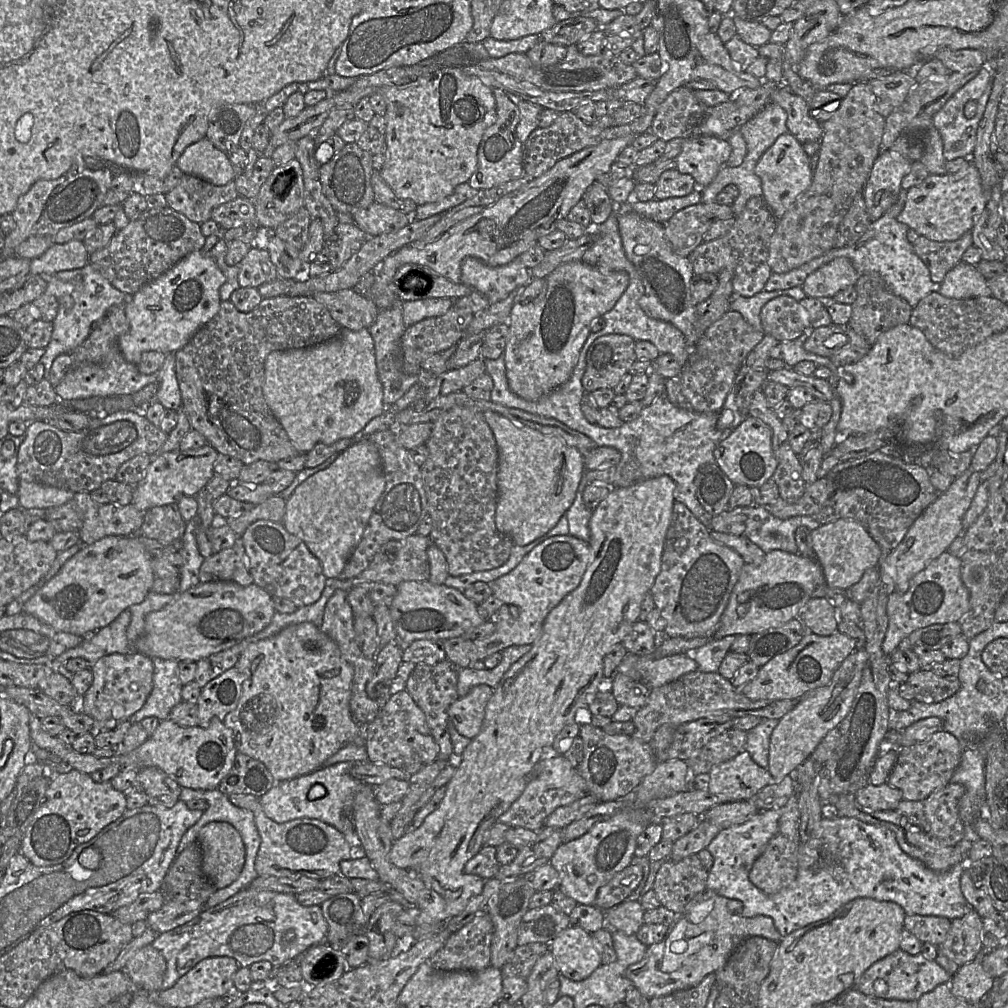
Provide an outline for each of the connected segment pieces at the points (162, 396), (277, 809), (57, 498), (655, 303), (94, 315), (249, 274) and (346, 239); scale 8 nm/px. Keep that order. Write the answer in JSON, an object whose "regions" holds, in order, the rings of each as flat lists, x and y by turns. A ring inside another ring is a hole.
{"regions":[[[175,353,166,354,160,368,156,400,165,409,178,410,182,405,179,384,175,373]],[[340,762,327,767,320,767,314,772,303,775,291,780,276,782,275,785,263,796,259,798,260,804,265,815,276,823,286,823,295,819,310,818,317,819,335,827,343,833,346,840,355,850,360,847,360,840,357,838,357,833,354,828,348,828,342,821,342,811,345,805,353,805,356,794,366,785,362,781,350,775,350,769,354,763,361,762]],[[19,479,17,496,22,509,58,507,71,501,74,495,70,490]],[[616,212,619,233,627,259,633,264,644,287,639,305,651,318,669,322,685,336,692,348,698,341,694,330,696,305,692,302,694,273,687,257,675,254,666,238,665,224,641,217,635,212]],[[87,263,82,268,73,270,62,270,54,275,41,273,41,276,47,281,47,293,56,297,59,303,58,313,53,320,53,332,51,340,45,348,45,353,40,359,40,363,47,364,46,379,49,377,50,369,53,361,61,354,70,353,80,346,89,336,91,330,97,325,109,308,115,305,127,303,127,298,132,295,125,294,116,289,98,270,95,264],[76,275,83,276,83,284,80,287,75,287,71,282],[70,295,75,303,72,308,67,308,64,304,63,297]],[[262,244,252,246,246,256,238,264,240,271,238,282,240,287,254,287,269,283,278,277,270,253]],[[339,223,335,228,335,240,325,242,332,271,339,270,370,239,355,223]]]}

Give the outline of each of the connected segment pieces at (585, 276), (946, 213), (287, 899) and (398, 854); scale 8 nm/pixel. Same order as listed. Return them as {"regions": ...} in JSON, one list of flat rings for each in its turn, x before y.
{"regions":[[[582,261,560,265,541,279,531,279,519,292,510,312,507,324,509,334,504,351,506,377,510,390,527,401,536,401,563,385,576,366,580,351,586,342,593,320,610,311,627,289,626,272,599,271]],[[970,161,955,174,929,175,921,184,908,189,904,208,898,215,897,220,907,225,909,229,914,230,919,236,938,242,954,241,972,229,986,203,986,193,982,188,980,174]],[[245,888,222,903,203,910,189,922,159,934,151,945,165,958,167,969,161,989,172,987,201,960,208,957,231,957,239,967,250,967,253,963,269,961,275,967,283,967,288,961,303,954,310,947,326,940,328,924,320,905,302,906,294,894,279,893,269,890]],[[667,475,626,488,611,488,590,519,590,563,580,585,550,611,531,650,508,669,494,689,482,728,464,749,439,807,421,826,394,841,389,854,391,862,399,868,415,870,429,890,429,901,415,905,420,910,419,925,448,921,465,909,471,897,482,892,486,880,465,873,465,864,484,846,484,836,490,827,523,793,535,765,544,755,552,753,552,744,560,730,569,723,593,716,589,714,588,704,607,682,603,674,604,658,616,644,623,643,639,620,643,600,661,571,675,488,675,481]]]}

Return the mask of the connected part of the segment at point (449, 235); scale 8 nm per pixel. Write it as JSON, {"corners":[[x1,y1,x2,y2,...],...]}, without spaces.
{"corners":[[625,136,610,140,602,140,594,146,584,148,567,158,559,160,542,176,529,180,523,187,502,197,498,202,481,213,473,215,452,226,436,241,425,245,421,249,407,245,395,251,385,258,380,267,376,270,377,275,383,279,383,281,387,281,390,284,393,283,394,276,399,268,411,264,427,268,453,283,461,283,461,263,465,258,476,258,491,267,508,264,530,247,537,245,539,238,553,232,555,230,555,223,567,217,569,211,582,200,585,192,596,179,609,171,611,165,616,162,619,153,627,146,630,146,634,138,634,136]]}

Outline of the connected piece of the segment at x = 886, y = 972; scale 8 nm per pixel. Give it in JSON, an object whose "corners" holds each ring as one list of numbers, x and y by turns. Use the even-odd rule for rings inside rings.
{"corners":[[898,949,869,967,860,978,856,988,870,997,918,1002,922,995,940,984,949,983,951,979,952,976,935,960,928,960,921,953,910,955]]}

